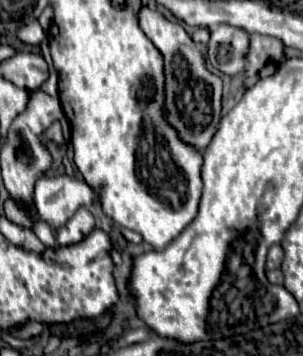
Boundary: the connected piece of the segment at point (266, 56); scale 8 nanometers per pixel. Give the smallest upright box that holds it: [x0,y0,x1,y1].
[244,35,286,89]

